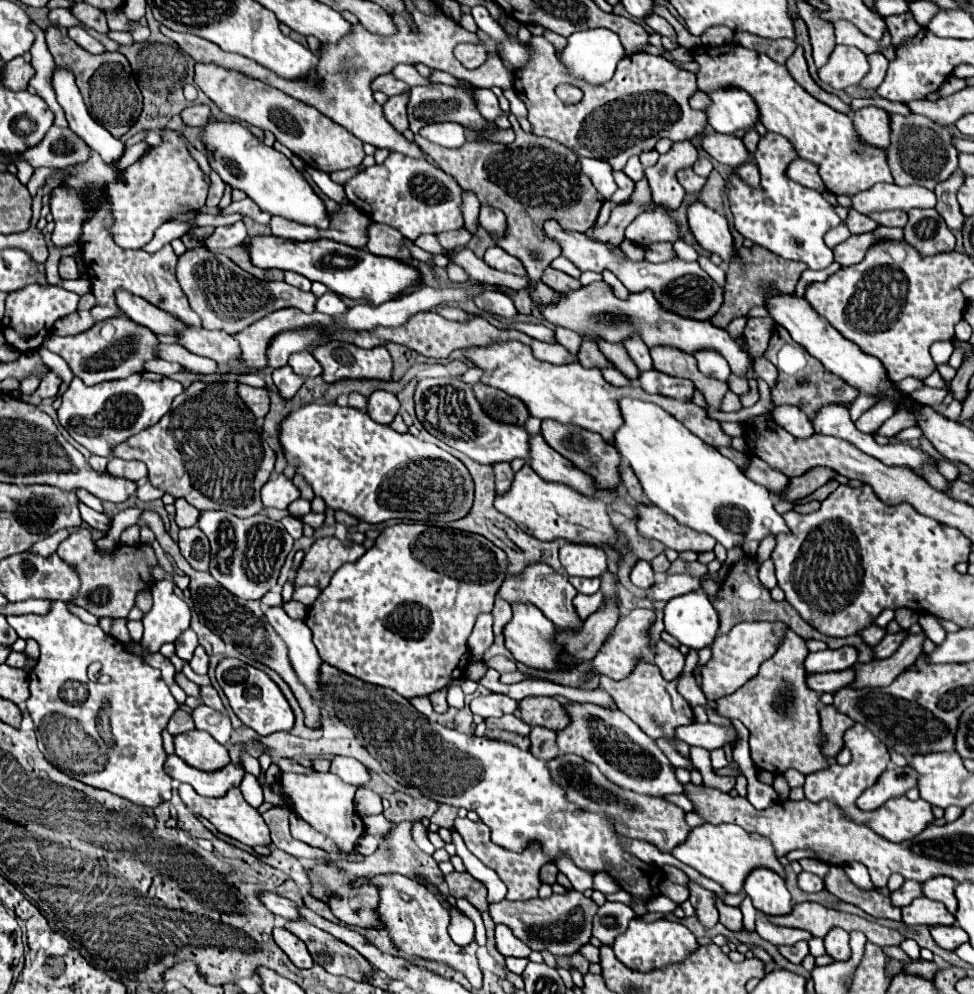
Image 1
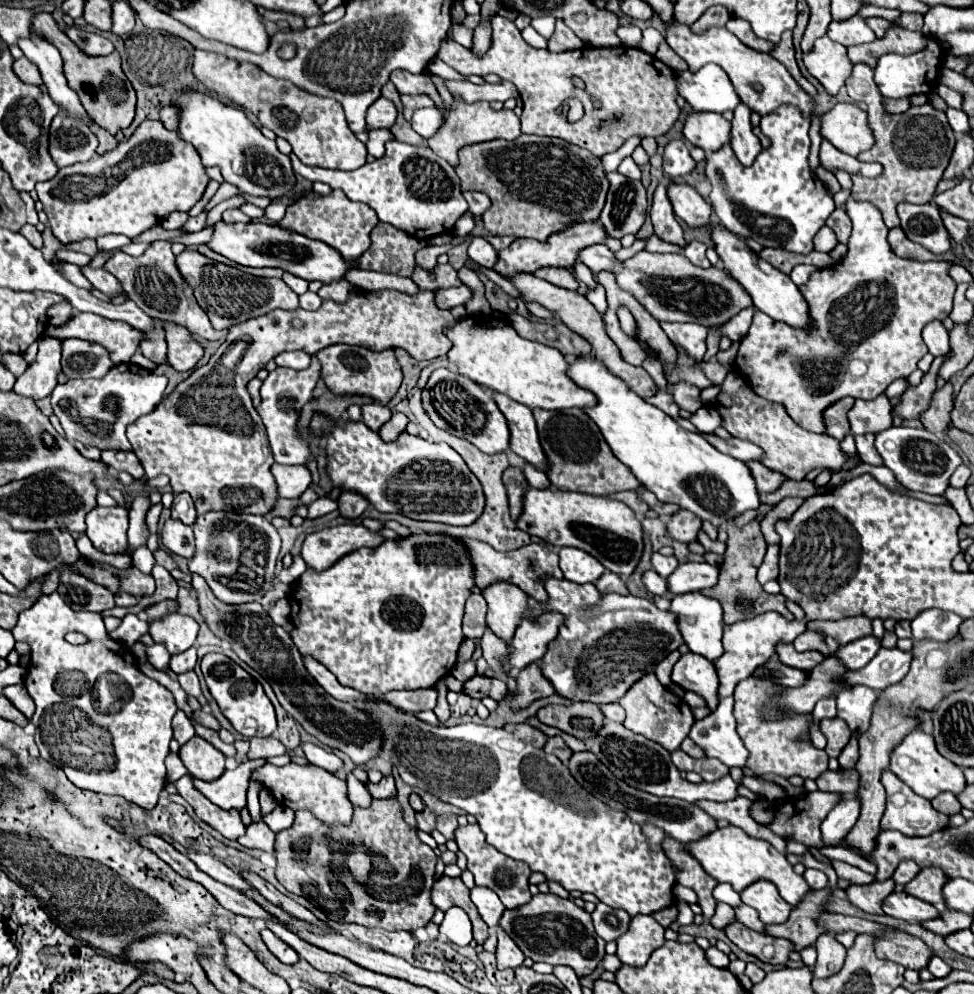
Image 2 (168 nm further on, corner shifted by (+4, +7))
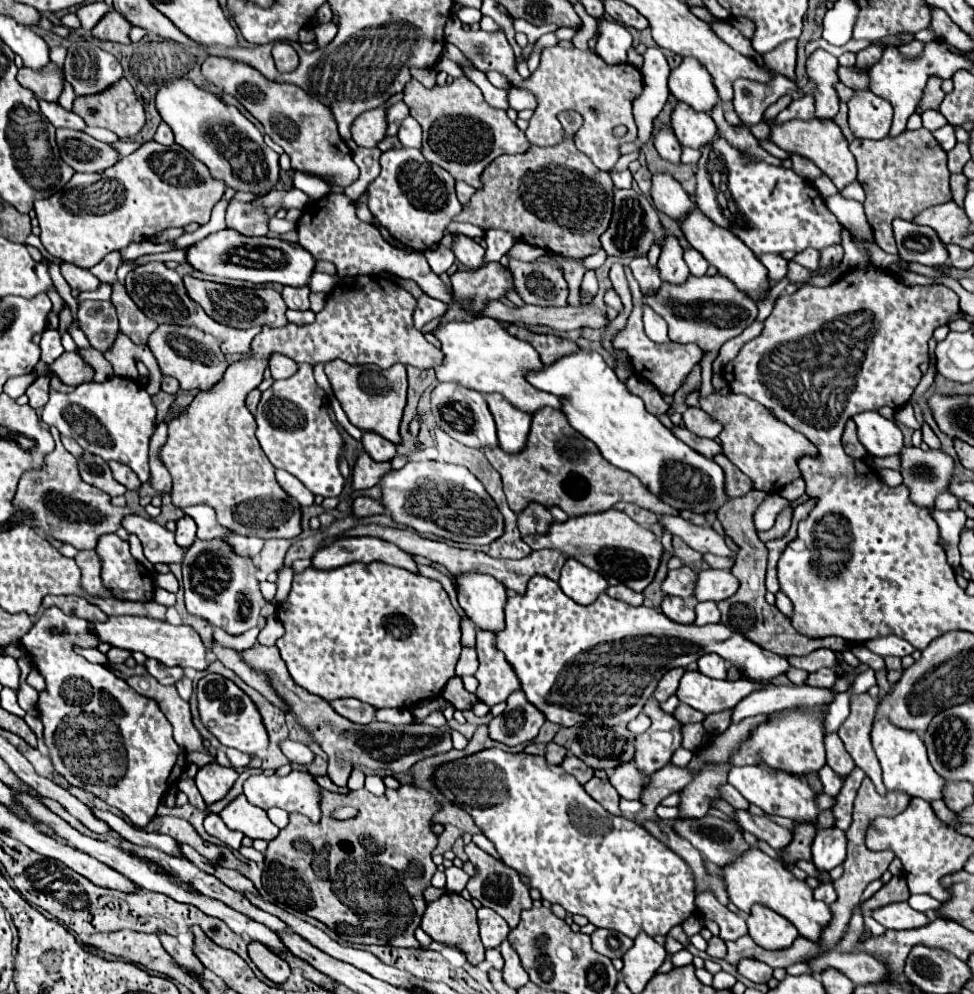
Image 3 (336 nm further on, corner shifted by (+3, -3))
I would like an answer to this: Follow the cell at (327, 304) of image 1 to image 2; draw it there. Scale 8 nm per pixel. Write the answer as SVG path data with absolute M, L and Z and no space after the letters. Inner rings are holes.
M306 292L300 296L300 308L304 308L304 310L318 310L320 304L322 304L322 300L314 292Z

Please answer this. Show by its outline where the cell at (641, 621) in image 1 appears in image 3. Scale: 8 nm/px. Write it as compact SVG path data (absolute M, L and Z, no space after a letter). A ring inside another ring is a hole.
M533 576L527 584L525 596L509 594L505 606L505 630L497 634L497 648L503 650L505 658L513 664L527 700L535 702L547 720L561 726L575 726L589 720L605 722L607 726L627 724L641 712L643 702L653 696L653 690L665 672L677 666L687 668L707 652L717 652L729 662L741 662L741 666L745 666L745 676L753 680L771 680L791 668L787 656L773 654L755 642L741 638L741 634L723 624L707 624L701 628L695 624L677 624L655 608L629 606L607 594L601 594L591 606L583 606L565 598L561 586L545 576Z

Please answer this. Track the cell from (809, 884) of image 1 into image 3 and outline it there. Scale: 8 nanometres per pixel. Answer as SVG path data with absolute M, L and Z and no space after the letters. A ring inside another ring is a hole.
M819 884L819 886L813 890L813 896L815 896L815 900L821 900L821 902L825 902L825 904L831 904L831 902L837 898L833 884Z

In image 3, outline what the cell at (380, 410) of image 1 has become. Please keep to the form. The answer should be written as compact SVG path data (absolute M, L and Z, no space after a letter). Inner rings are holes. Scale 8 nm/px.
M363 432L363 448L369 452L369 456L373 460L391 460L395 456L395 444L389 442L387 438L383 438L381 434L373 434L373 432Z

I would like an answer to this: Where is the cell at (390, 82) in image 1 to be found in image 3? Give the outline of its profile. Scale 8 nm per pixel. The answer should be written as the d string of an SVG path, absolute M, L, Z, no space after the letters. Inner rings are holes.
M455 78L451 84L433 88L411 80L403 90L403 102L411 108L411 116L423 126L421 152L425 158L451 172L455 180L467 182L473 188L481 184L481 170L497 156L521 154L531 146L515 122L511 122L503 110L491 108L481 90L467 78Z

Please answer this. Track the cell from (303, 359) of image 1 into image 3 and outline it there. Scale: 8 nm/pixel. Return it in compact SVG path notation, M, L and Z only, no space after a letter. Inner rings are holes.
M273 354L273 358L269 360L269 370L271 370L271 376L273 376L275 380L281 380L281 378L293 376L293 374L299 370L299 364L293 362L293 360L287 358L287 356Z

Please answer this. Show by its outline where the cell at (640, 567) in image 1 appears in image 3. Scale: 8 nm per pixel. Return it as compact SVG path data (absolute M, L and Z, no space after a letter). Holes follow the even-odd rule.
M665 596L663 602L661 602L661 610L667 618L675 620L675 622L681 622L681 624L693 624L693 618L695 618L695 610L689 608L685 604L683 598L679 596Z

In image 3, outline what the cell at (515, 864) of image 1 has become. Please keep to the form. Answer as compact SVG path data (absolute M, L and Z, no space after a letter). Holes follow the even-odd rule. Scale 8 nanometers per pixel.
M475 842L465 846L465 854L469 856L469 862L475 866L475 876L469 878L467 882L467 890L473 898L477 898L483 906L495 910L499 916L503 916L511 928L515 928L519 924L519 916L521 910L531 908L531 896L529 896L529 888L523 884L521 876L517 870L505 866L501 860L493 858L491 854L487 854L485 850L481 850Z

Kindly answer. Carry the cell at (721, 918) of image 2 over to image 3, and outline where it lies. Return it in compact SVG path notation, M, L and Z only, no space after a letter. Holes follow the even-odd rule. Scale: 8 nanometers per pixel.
M713 936L711 940L709 940L709 946L707 946L707 954L711 956L711 958L725 958L727 956L727 946L725 946L725 942L723 942L723 938L719 938L719 936Z

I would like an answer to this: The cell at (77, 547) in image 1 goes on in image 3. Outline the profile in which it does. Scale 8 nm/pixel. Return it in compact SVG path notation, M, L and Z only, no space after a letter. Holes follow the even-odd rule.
M49 596L49 598L43 598L43 606L57 606L65 614L85 618L89 622L107 622L109 618L101 608L97 608L83 596Z

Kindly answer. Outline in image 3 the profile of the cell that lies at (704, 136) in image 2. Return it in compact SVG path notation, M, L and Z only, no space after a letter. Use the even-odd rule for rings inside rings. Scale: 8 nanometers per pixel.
M679 102L671 114L671 126L681 142L681 146L701 150L703 146L711 144L717 136L717 126L709 114L701 114L691 110L691 106L685 106Z

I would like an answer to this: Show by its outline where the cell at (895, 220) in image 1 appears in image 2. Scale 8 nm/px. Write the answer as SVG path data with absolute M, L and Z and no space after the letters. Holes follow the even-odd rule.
M856 64L852 74L846 80L848 96L852 100L866 102L868 106L868 124L874 134L874 146L860 156L860 162L878 162L882 164L882 174L878 178L864 178L850 174L852 178L852 196L856 200L870 200L884 218L886 228L898 226L896 204L928 204L936 194L936 186L950 162L954 150L954 132L944 116L944 112L934 110L928 102L918 108L908 108L904 114L886 114L882 108L882 94L874 84L874 70L866 64Z

